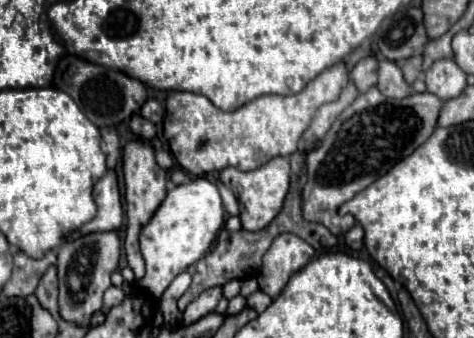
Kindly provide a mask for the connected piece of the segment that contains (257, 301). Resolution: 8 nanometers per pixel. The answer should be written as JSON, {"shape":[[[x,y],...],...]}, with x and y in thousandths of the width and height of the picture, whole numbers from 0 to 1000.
{"shape":[[[538,861],[538,867],[521,885],[521,902],[534,908],[542,926],[555,926],[555,920],[572,902],[572,891],[576,891],[576,885],[572,885],[568,873],[559,873],[555,861]]]}

